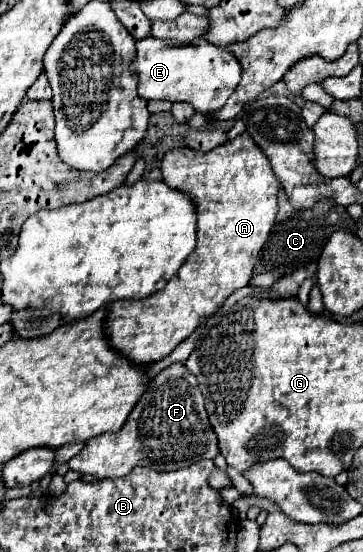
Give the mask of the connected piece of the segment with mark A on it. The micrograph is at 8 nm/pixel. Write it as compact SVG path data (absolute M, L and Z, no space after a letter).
M246 131L208 153L194 151L188 147L172 149L164 155L160 171L162 181L168 187L184 191L194 201L198 215L196 249L188 255L176 277L168 281L168 287L164 287L164 291L158 291L156 295L152 295L152 299L124 299L124 303L110 303L104 319L104 331L110 347L114 347L114 351L124 355L128 361L144 367L170 355L182 341L186 341L200 327L204 319L214 315L236 289L248 285L258 255L268 241L278 213L276 195L280 181L274 175L268 157L256 147L256 143Z

